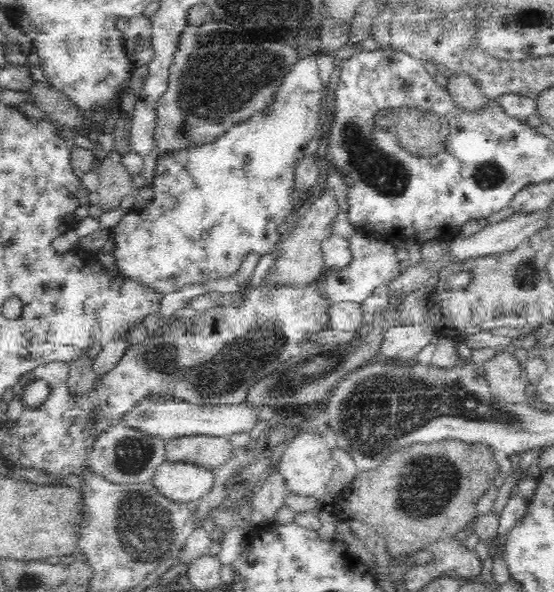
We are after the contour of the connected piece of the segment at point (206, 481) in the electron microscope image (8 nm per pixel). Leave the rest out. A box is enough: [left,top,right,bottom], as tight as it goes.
[153,461,216,504]

